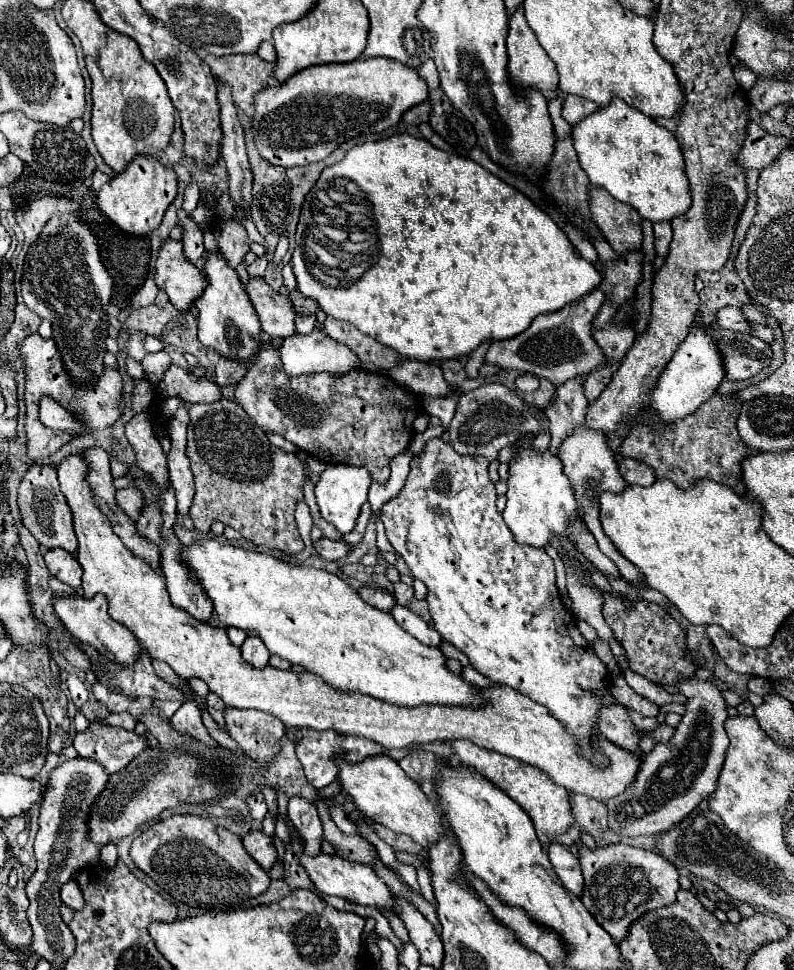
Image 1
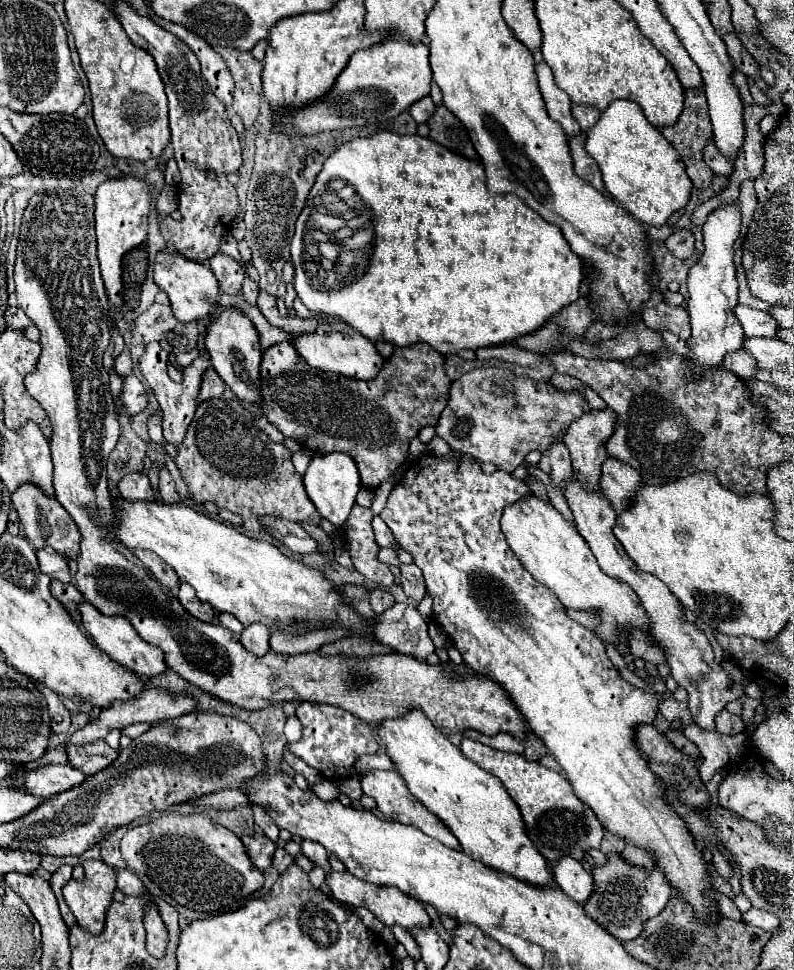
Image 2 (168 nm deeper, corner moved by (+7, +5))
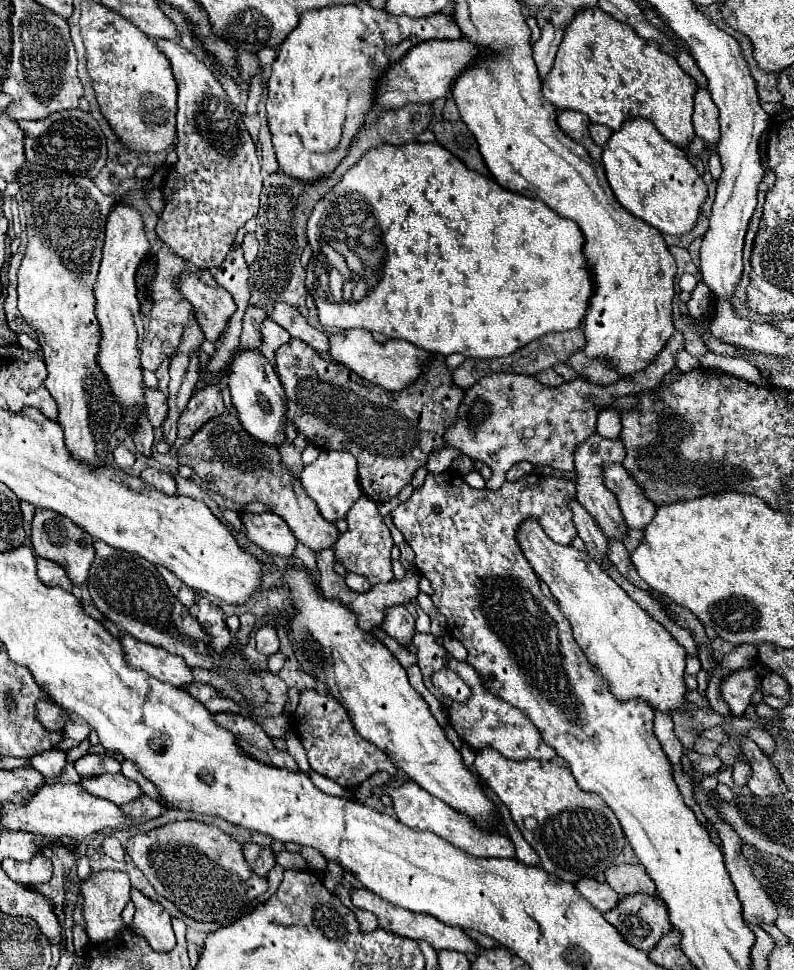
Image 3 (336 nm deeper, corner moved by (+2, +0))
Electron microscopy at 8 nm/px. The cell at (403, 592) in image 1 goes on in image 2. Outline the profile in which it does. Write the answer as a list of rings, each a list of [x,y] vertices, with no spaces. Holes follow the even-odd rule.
[[[354,505],[344,523],[344,537],[350,543],[350,557],[352,557],[354,567],[376,585],[392,587],[396,581],[388,565],[376,561],[378,547],[374,543],[374,531],[370,525],[372,517],[374,517],[372,509]]]

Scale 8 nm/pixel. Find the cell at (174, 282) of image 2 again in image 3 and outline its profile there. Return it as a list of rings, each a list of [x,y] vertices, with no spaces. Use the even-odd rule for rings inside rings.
[[[195,270],[181,276],[179,290],[193,304],[195,316],[209,342],[217,342],[237,310],[231,294],[219,286],[207,270]]]

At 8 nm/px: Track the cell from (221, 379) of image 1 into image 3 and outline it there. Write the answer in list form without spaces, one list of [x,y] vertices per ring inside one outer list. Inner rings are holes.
[[[213,384],[213,388],[205,388],[205,392],[195,392],[183,410],[179,422],[177,422],[177,436],[179,438],[191,438],[197,428],[201,428],[207,420],[217,418],[223,414],[225,404],[221,398],[221,388]]]

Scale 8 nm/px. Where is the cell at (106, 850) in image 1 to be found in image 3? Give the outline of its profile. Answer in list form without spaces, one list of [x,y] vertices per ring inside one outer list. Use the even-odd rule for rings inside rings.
[[[131,890],[131,900],[135,904],[135,918],[127,928],[137,936],[143,936],[157,952],[167,952],[167,948],[173,948],[177,940],[171,928],[171,916],[165,908],[137,890]]]

